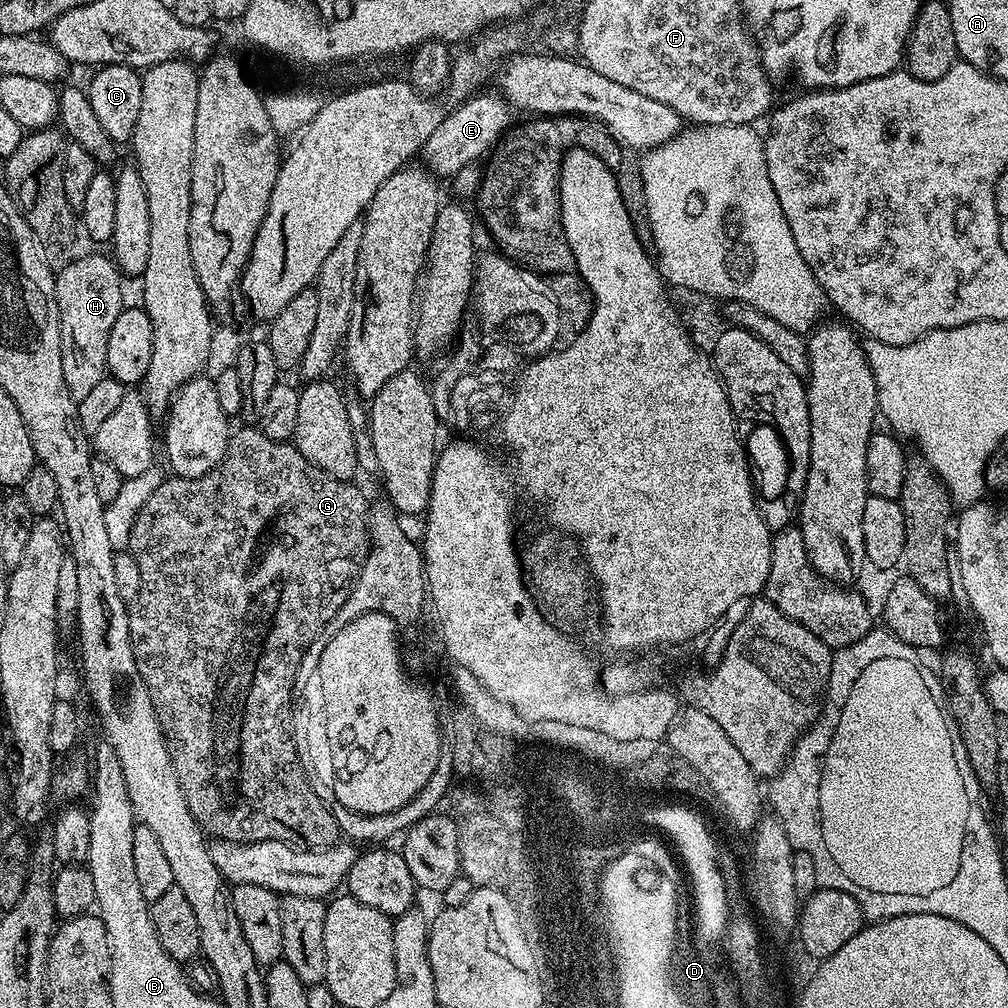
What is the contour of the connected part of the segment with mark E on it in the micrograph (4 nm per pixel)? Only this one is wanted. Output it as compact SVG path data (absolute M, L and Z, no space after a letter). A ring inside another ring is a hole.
M473 94L467 100L457 103L456 108L445 115L444 120L426 138L422 149L422 164L437 178L451 178L462 170L462 166L475 164L481 158L487 157L500 142L500 137L508 131L513 123L513 109L507 100L499 94L480 96ZM481 156L481 158L479 157Z

